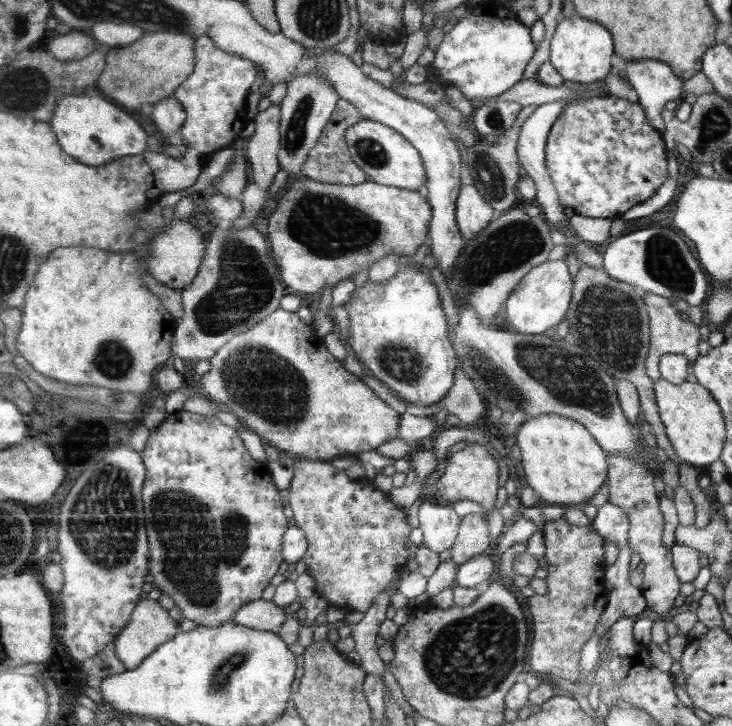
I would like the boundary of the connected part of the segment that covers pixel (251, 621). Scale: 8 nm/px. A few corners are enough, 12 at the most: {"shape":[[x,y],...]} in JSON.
{"shape":[[262,598],[234,615],[241,626],[278,634],[283,608]]}

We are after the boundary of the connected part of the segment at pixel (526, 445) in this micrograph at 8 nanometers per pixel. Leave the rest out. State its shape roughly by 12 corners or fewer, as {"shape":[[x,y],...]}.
{"shape":[[528,418],[514,437],[544,502],[587,502],[608,454],[579,422]]}

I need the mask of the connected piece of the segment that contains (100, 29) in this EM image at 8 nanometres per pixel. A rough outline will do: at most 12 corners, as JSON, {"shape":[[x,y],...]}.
{"shape":[[99,22],[92,36],[102,46],[125,47],[146,30],[131,24]]}

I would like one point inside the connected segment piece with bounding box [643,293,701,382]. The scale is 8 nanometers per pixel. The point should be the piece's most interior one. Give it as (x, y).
(670, 334)

